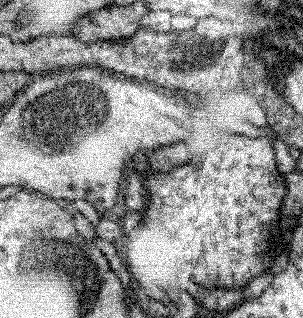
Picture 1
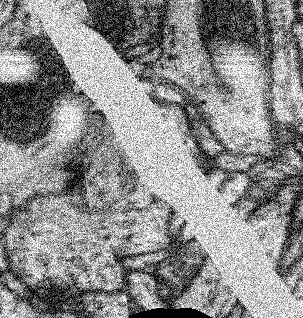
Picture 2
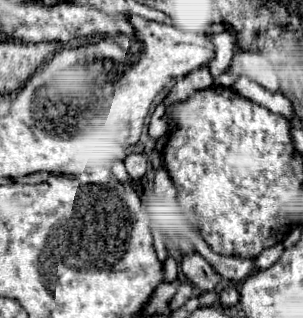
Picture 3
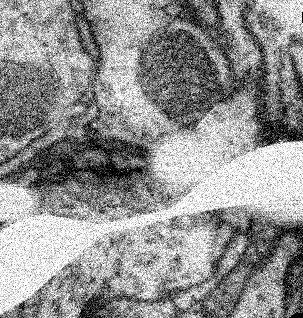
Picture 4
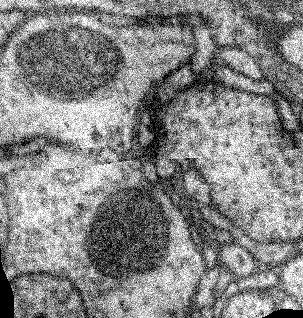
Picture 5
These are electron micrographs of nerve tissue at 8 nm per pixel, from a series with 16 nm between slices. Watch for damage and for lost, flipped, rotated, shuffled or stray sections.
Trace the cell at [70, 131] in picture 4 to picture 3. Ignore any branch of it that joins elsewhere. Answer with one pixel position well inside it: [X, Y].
[137, 166]

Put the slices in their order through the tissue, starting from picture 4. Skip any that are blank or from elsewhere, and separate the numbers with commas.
4, 2, 1, 5, 3

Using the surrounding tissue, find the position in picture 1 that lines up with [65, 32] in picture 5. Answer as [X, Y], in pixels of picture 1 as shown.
[66, 90]

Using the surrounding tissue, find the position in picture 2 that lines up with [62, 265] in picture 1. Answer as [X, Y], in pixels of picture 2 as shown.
[62, 87]

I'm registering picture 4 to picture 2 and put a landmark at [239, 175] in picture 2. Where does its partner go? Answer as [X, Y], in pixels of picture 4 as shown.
[241, 232]

